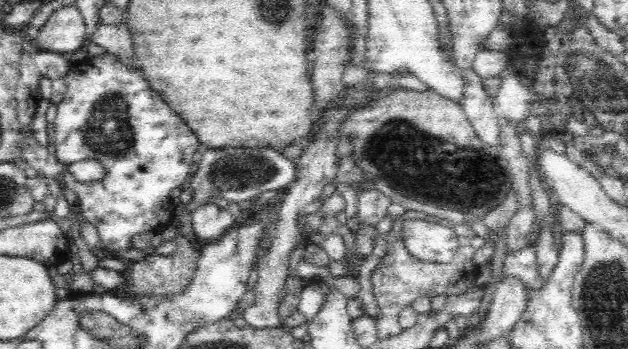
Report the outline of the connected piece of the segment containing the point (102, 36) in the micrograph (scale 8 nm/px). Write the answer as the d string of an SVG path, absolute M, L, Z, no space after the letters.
M125 19L116 25L102 24L100 22L96 26L93 35L87 40L86 45L90 42L103 46L106 53L118 56L119 63L132 65L135 62L131 33L129 33L129 27Z

